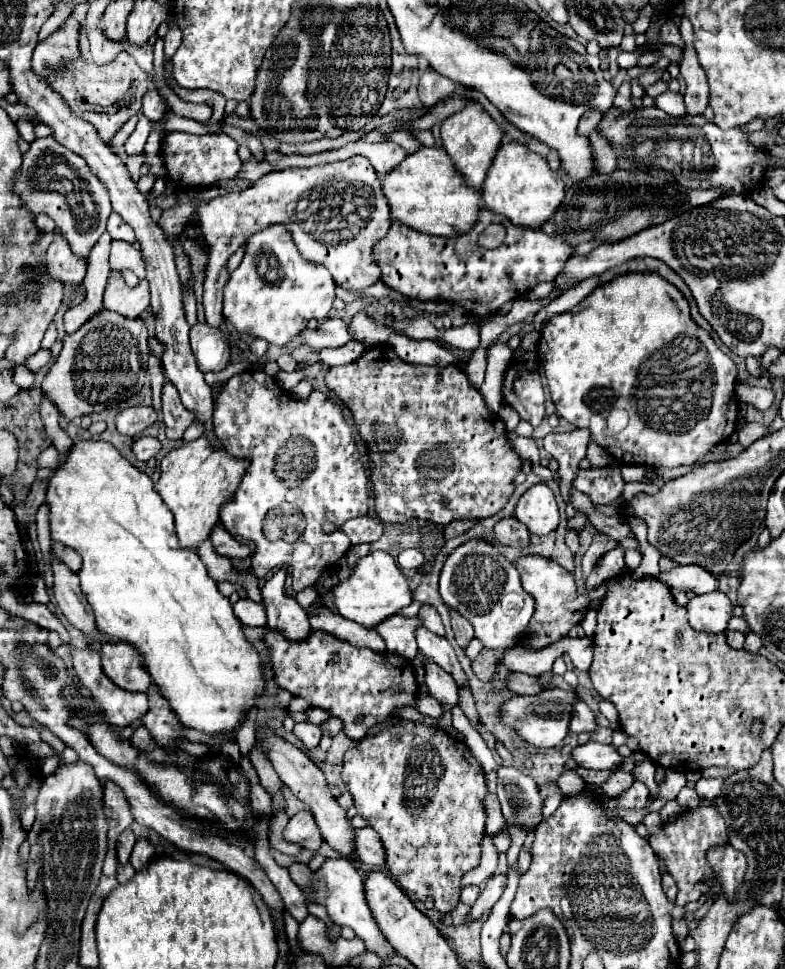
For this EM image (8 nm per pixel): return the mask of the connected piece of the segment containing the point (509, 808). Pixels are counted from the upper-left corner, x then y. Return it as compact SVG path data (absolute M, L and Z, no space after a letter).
M501 766L497 770L497 796L503 808L503 816L511 824L519 824L529 830L541 822L543 798L533 778L525 776L517 768Z

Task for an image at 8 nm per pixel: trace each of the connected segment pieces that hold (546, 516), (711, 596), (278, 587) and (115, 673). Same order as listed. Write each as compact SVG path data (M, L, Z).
M547 484L531 486L517 502L515 518L519 518L531 534L545 536L559 524L559 506Z
M723 592L695 595L687 604L689 626L701 632L725 632L733 604Z
M279 570L261 588L261 596L263 596L261 604L267 612L267 626L281 630L291 640L301 640L309 636L311 630L307 612L295 602L295 598L289 598L285 594L283 586L285 586L285 570Z
M111 642L101 648L101 662L105 674L121 688L131 692L147 692L151 676L145 670L143 658L135 652L133 646Z

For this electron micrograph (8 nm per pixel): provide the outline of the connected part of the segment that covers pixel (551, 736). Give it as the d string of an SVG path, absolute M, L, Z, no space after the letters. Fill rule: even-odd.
M555 688L549 692L545 690L535 696L513 696L503 702L501 712L497 714L497 720L527 744L537 748L553 748L569 732L567 726L571 718L571 704L575 702L575 698L577 698L575 690L561 690L561 688Z

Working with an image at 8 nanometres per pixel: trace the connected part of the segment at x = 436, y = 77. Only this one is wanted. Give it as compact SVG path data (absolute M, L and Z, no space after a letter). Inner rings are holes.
M429 68L429 70L425 70L425 72L421 74L419 98L421 98L423 106L429 108L429 106L437 104L441 98L453 94L453 92L457 90L457 86L459 86L457 82L453 82L453 80L445 78L445 76L441 76L441 74L437 74L435 70Z

